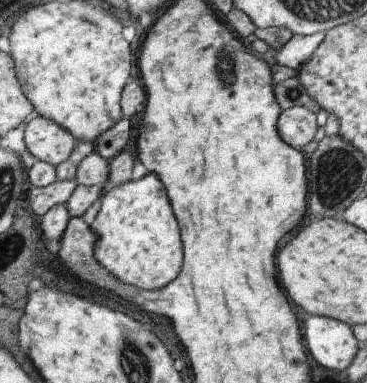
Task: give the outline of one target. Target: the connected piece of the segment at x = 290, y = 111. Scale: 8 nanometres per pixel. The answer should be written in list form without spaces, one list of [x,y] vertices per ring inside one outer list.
[[[291,107],[281,111],[277,120],[279,138],[298,151],[313,140],[317,128],[315,112],[307,107]]]

